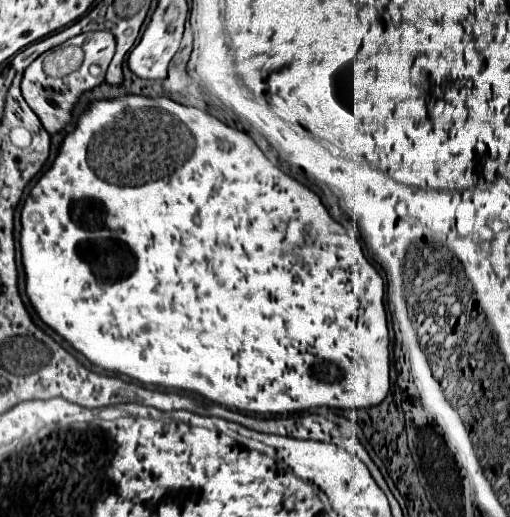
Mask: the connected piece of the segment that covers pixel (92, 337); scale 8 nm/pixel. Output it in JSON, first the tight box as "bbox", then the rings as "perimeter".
{"bbox":[20,95,390,415],"perimeter":[[[146,95],[92,101],[78,117],[74,131],[64,137],[52,167],[38,179],[26,197],[20,223],[26,295],[36,315],[102,371],[126,375],[142,385],[196,393],[218,405],[262,415],[286,415],[314,407],[370,409],[380,405],[390,391],[390,335],[386,333],[388,321],[382,301],[385,283],[373,263],[365,257],[361,243],[330,217],[314,191],[274,167],[246,133],[224,125],[196,107],[180,105],[168,97],[152,99]]]}

